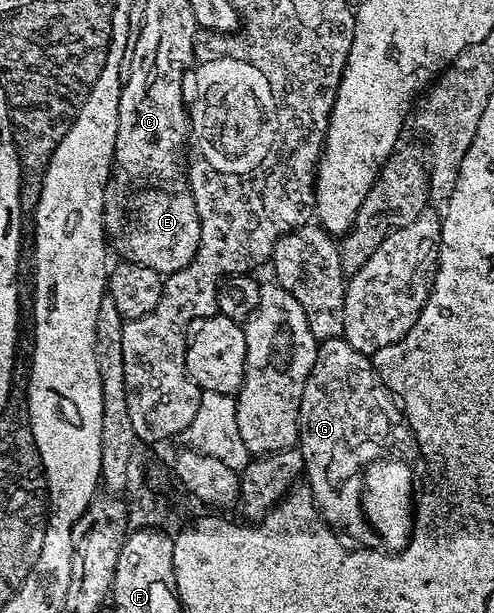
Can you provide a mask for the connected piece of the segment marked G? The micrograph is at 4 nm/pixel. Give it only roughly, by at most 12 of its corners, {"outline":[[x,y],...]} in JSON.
{"outline":[[319,342],[297,446],[322,518],[375,542],[368,465],[403,426],[371,356]]}

